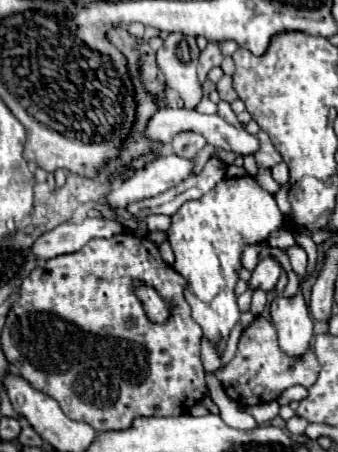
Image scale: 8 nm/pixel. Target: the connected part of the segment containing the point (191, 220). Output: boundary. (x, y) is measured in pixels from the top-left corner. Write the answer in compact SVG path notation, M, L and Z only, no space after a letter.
M250 175L222 179L204 197L184 203L172 215L168 241L176 255L174 269L188 281L188 291L184 291L184 295L192 307L192 319L202 327L204 339L212 341L220 355L224 353L230 331L240 321L240 309L234 295L238 281L236 271L242 267L240 253L246 245L268 239L268 235L282 225L284 215L274 197Z

